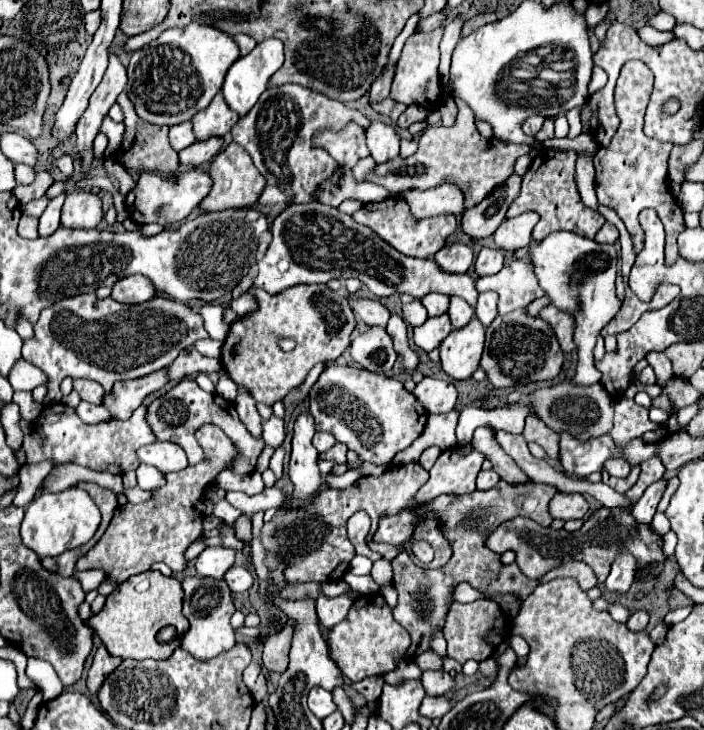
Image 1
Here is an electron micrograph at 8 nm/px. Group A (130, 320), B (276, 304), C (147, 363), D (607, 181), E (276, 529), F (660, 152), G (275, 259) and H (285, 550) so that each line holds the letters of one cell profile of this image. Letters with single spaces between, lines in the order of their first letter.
A C
B
D F
E H
G

